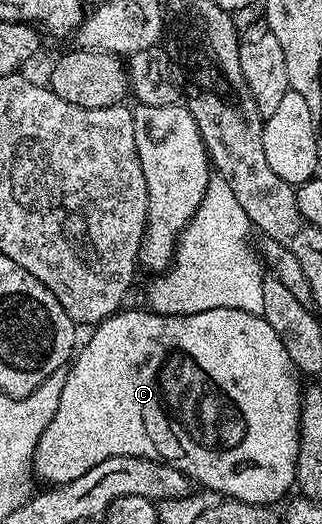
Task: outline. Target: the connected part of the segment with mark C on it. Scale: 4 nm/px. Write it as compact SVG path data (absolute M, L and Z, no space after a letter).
M121 309L115 315L111 315L108 319L103 319L100 323L95 324L92 336L88 340L83 340L82 346L75 352L74 358L68 367L68 376L66 377L66 385L62 385L62 401L58 401L58 409L54 409L54 417L50 421L50 425L46 425L46 433L42 433L42 437L36 446L36 452L32 458L32 470L37 480L45 479L45 484L59 485L61 483L69 483L77 477L82 477L82 473L90 473L90 469L94 469L94 465L102 465L102 461L106 461L106 457L122 457L129 455L130 457L146 457L150 461L158 461L170 465L174 469L178 469L182 473L186 473L186 477L195 481L201 488L217 491L222 497L237 503L255 503L257 505L276 505L276 502L287 493L293 490L296 481L296 458L298 457L298 437L300 436L300 393L302 390L302 379L298 374L295 365L290 361L290 353L286 353L286 348L282 346L282 341L278 341L278 333L274 333L274 329L270 329L270 325L264 319L264 316L254 313L246 313L242 309L206 309L202 313L190 313L189 315L159 315L157 311L151 309L143 309L144 311L128 311L129 309Z

